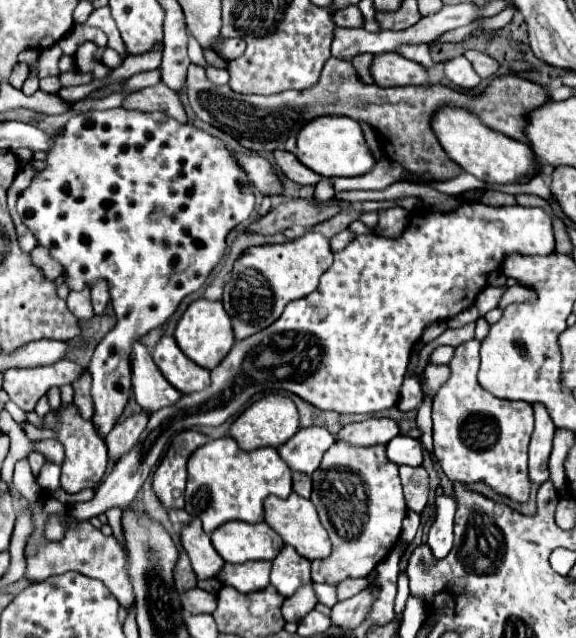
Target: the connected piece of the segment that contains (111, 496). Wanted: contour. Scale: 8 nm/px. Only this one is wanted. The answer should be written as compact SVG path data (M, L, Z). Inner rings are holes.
M471 201L471 203L465 203L461 205L457 211L453 213L433 213L433 211L427 211L427 209L417 209L413 211L411 215L411 223L409 227L403 231L403 235L399 235L397 239L385 239L385 237L379 237L379 235L359 235L357 239L353 239L345 249L341 251L335 251L335 261L333 265L321 275L321 283L317 287L317 291L313 291L309 297L303 297L303 299L297 299L293 303L289 303L283 311L283 315L273 323L269 325L265 331L259 331L257 335L251 335L249 339L243 339L243 341L237 341L233 345L233 349L227 353L225 359L221 359L221 363L211 371L211 385L201 389L201 391L195 391L195 393L189 393L189 395L181 395L181 399L169 407L163 407L155 413L151 413L151 419L149 419L149 425L147 429L141 433L137 445L127 451L115 465L113 469L105 475L103 483L95 489L95 497L87 503L77 503L73 507L69 507L65 511L65 519L61 521L59 515L51 515L45 523L45 539L55 543L55 541L61 541L65 537L65 531L69 527L69 523L81 523L81 521L89 521L91 517L99 517L103 513L107 513L109 509L113 507L127 507L137 491L141 489L141 485L145 483L151 467L159 461L157 453L161 453L165 449L165 445L169 443L169 439L181 431L187 431L191 427L199 427L199 425L211 425L211 427L217 427L221 423L225 423L229 417L233 417L255 393L261 393L261 391L289 391L289 393L295 393L297 397L301 397L303 401L311 403L313 407L317 409L331 409L331 411L337 411L337 413L377 413L377 411L383 411L383 409L389 409L389 407L395 407L397 399L399 399L399 389L401 389L401 383L403 383L403 377L405 377L405 371L407 371L407 363L411 359L411 351L415 347L415 343L421 339L421 333L427 325L435 323L435 321L447 321L451 319L453 315L469 309L473 303L475 303L475 297L481 293L481 289L487 285L487 277L493 269L501 267L503 263L503 257L509 255L509 253L521 253L521 255L549 255L553 253L555 249L555 239L553 239L553 227L551 227L551 217L543 211L543 209L537 209L537 207L489 207L489 205L483 205L479 201ZM213 397L219 397L221 399L221 405L215 407L215 409L205 409L205 403Z

